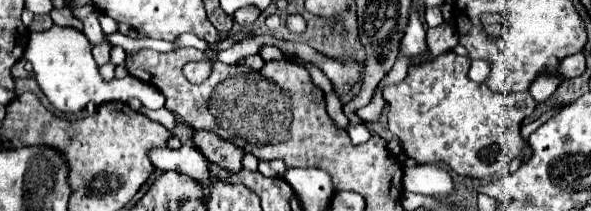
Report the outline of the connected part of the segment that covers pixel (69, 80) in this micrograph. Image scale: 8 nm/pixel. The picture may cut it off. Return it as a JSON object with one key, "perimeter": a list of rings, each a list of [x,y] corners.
{"perimeter":[[[54,25],[48,31],[42,33],[30,33],[24,49],[24,59],[32,63],[34,67],[34,79],[38,81],[42,93],[48,97],[48,101],[64,113],[80,113],[90,101],[94,103],[110,103],[110,101],[122,101],[126,103],[130,97],[136,97],[142,101],[148,109],[162,109],[164,107],[164,95],[154,85],[146,83],[128,74],[122,78],[122,83],[112,79],[104,81],[98,73],[96,61],[92,57],[92,43],[86,39],[84,33],[70,29],[70,27],[58,27]]]}

